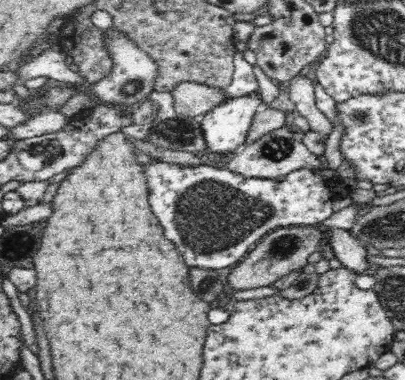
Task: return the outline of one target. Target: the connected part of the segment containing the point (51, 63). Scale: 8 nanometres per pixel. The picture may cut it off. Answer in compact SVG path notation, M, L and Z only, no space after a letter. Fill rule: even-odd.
M56 44L52 50L46 50L36 60L32 60L32 62L24 64L22 68L18 68L16 73L18 73L18 77L22 81L30 78L38 78L38 76L49 76L54 81L57 80L60 83L66 82L68 85L73 85L79 90L85 90L90 82L84 76L80 75L80 73L73 72L66 67L64 60L66 60L66 54Z

